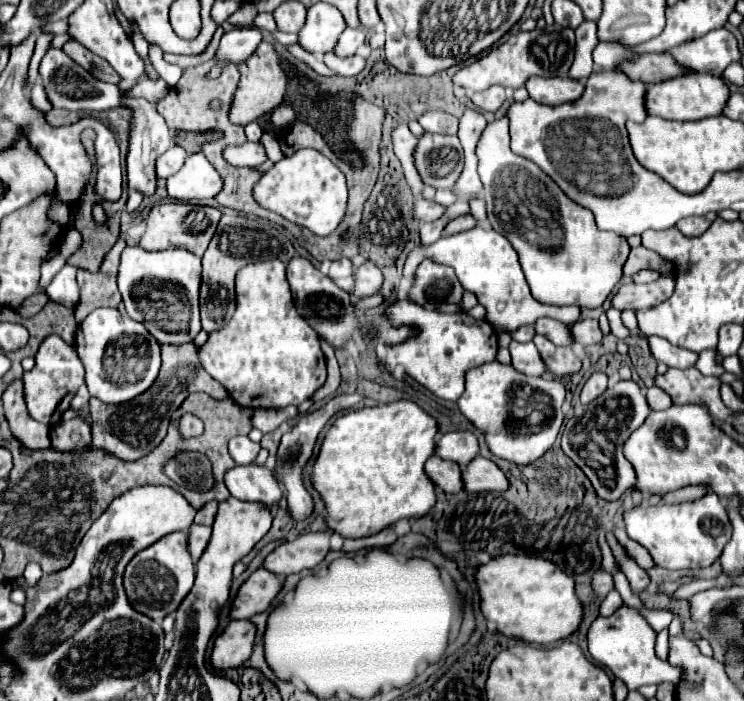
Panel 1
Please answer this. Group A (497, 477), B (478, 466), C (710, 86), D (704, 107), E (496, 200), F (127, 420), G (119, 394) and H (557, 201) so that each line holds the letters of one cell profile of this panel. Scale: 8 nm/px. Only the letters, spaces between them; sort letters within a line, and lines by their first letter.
A B
C D
E H
F
G

